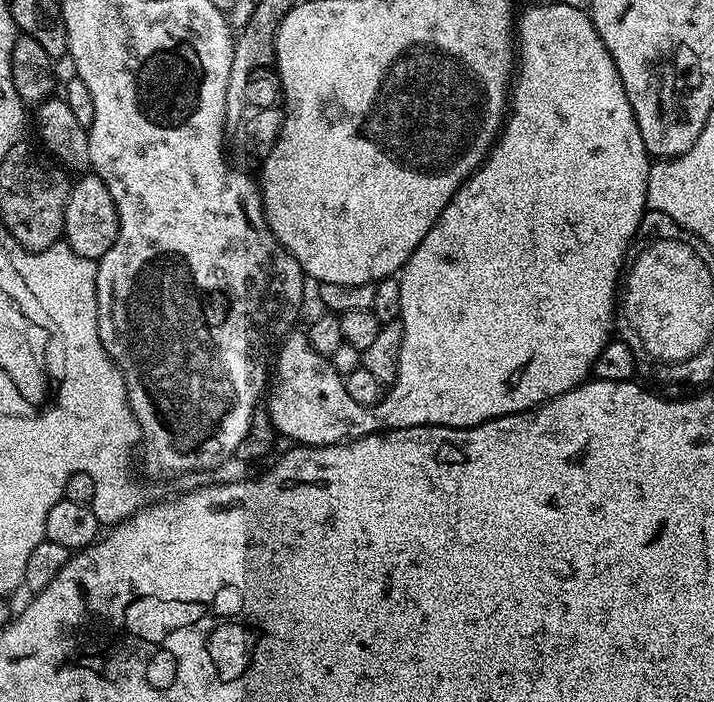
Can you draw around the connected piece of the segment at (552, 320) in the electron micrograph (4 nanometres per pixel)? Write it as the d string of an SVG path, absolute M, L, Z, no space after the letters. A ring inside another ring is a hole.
M557 2L557 4L532 4L521 16L519 13L518 19L514 24L514 32L518 37L518 71L515 73L514 83L510 88L510 111L507 113L502 125L502 135L493 144L484 163L465 180L464 185L457 190L452 201L446 206L446 210L442 210L438 222L434 222L434 226L430 226L430 234L426 234L426 238L422 238L422 242L418 242L418 250L414 250L414 254L410 254L410 258L405 262L402 271L399 273L398 279L400 289L402 290L402 310L400 311L400 315L404 321L404 337L402 338L402 354L400 355L398 378L385 391L384 397L377 404L374 406L362 406L358 402L354 402L354 398L350 398L350 394L346 394L344 377L336 373L331 359L322 354L318 354L312 349L308 345L307 335L303 331L293 331L284 337L282 343L279 345L278 351L275 353L274 379L270 384L270 395L267 397L267 400L269 400L266 400L268 417L271 418L273 426L276 427L277 433L281 437L289 436L292 442L300 446L315 446L318 444L342 444L344 441L351 440L357 436L369 436L375 432L386 432L390 428L409 428L410 426L422 426L423 424L438 424L441 428L473 428L476 424L493 420L499 416L513 416L515 412L531 412L532 409L540 407L540 405L548 400L553 400L555 396L561 396L570 390L574 390L592 376L592 367L598 358L598 354L602 354L602 350L608 344L609 340L613 339L614 317L618 312L618 285L622 280L622 269L626 264L629 247L636 238L636 231L648 208L648 170L650 167L650 157L642 140L642 130L638 130L638 122L634 116L634 110L628 101L626 90L622 86L622 78L618 74L614 58L610 58L610 54L606 50L606 46L602 42L598 30L592 24L591 15L585 9L568 6L563 2Z

